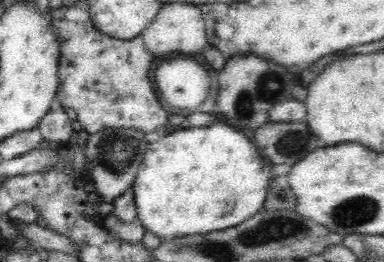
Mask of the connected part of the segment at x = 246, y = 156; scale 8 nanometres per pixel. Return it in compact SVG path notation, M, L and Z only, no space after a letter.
M230 125L190 127L148 144L132 185L136 223L163 241L237 227L267 201L271 171L253 143Z

